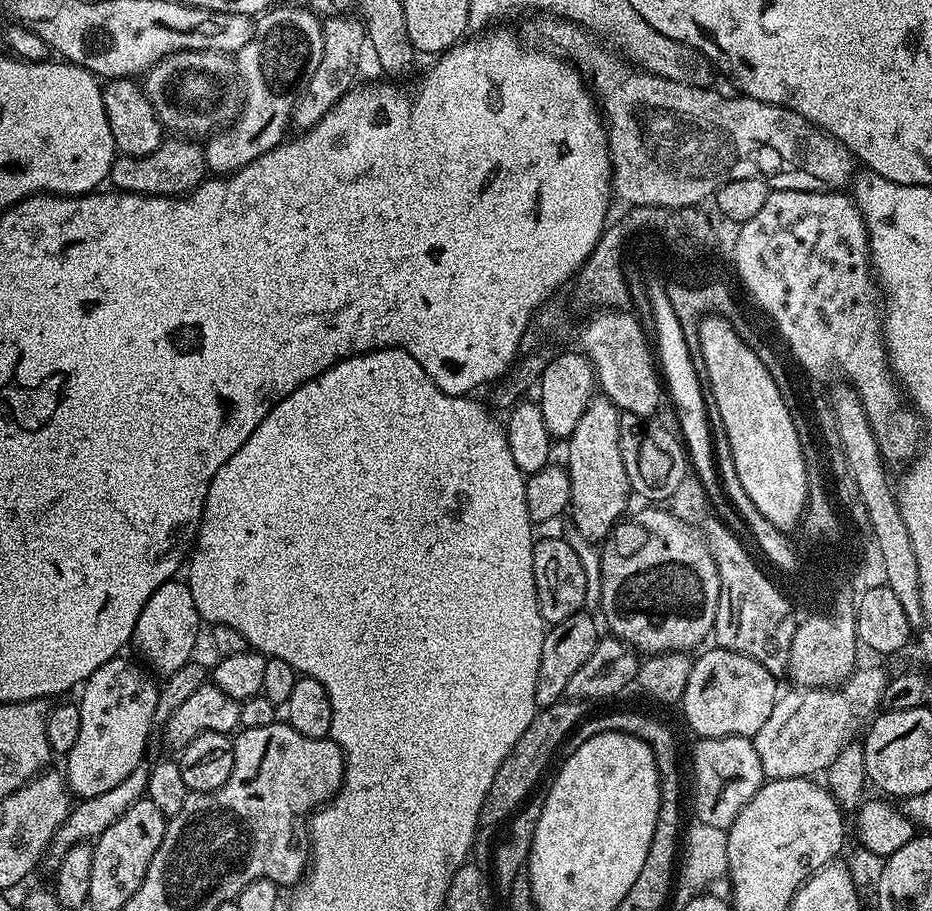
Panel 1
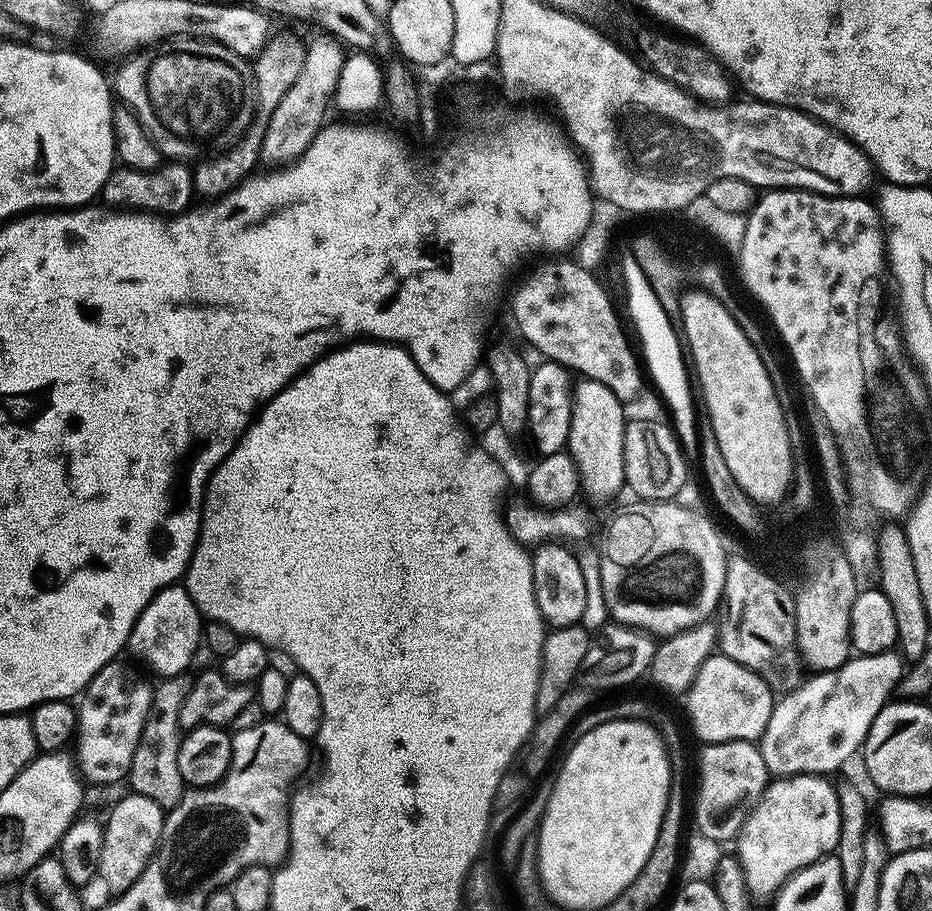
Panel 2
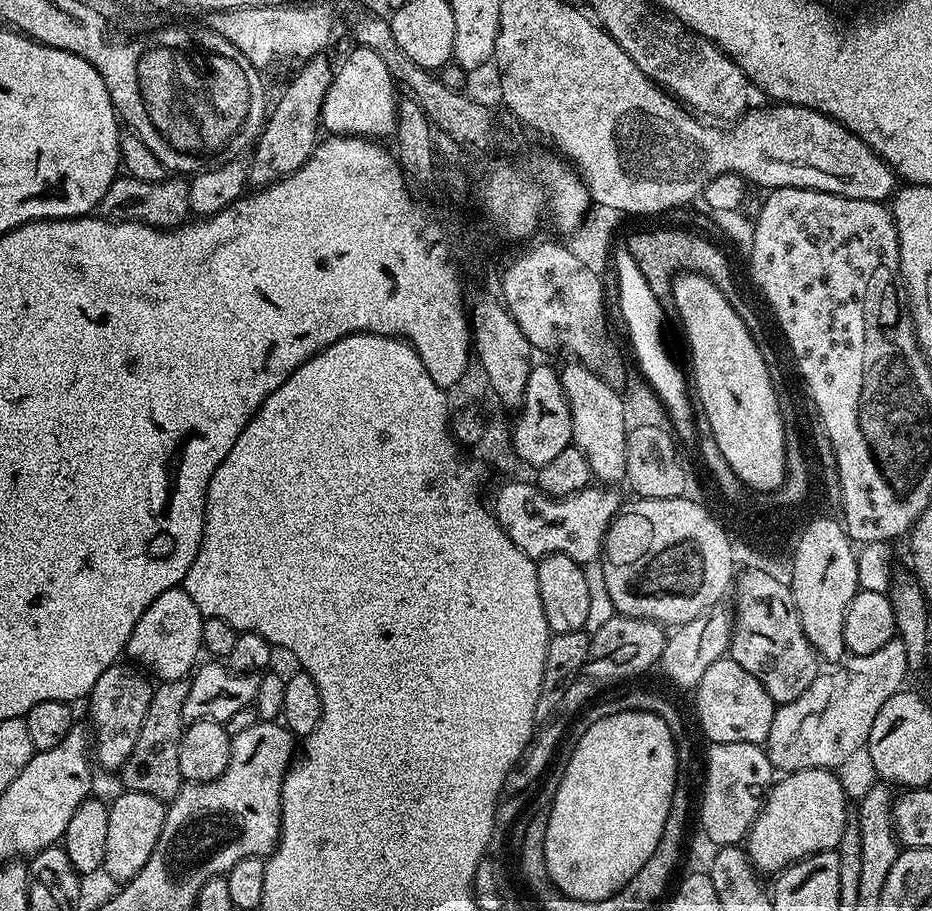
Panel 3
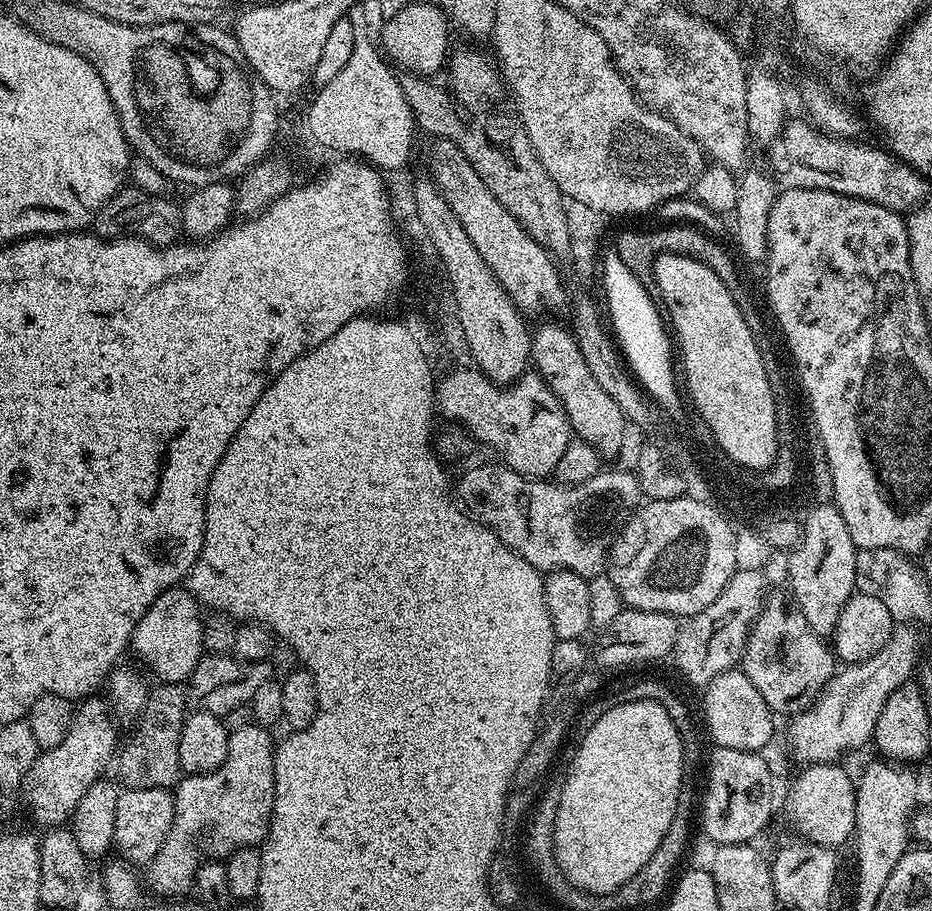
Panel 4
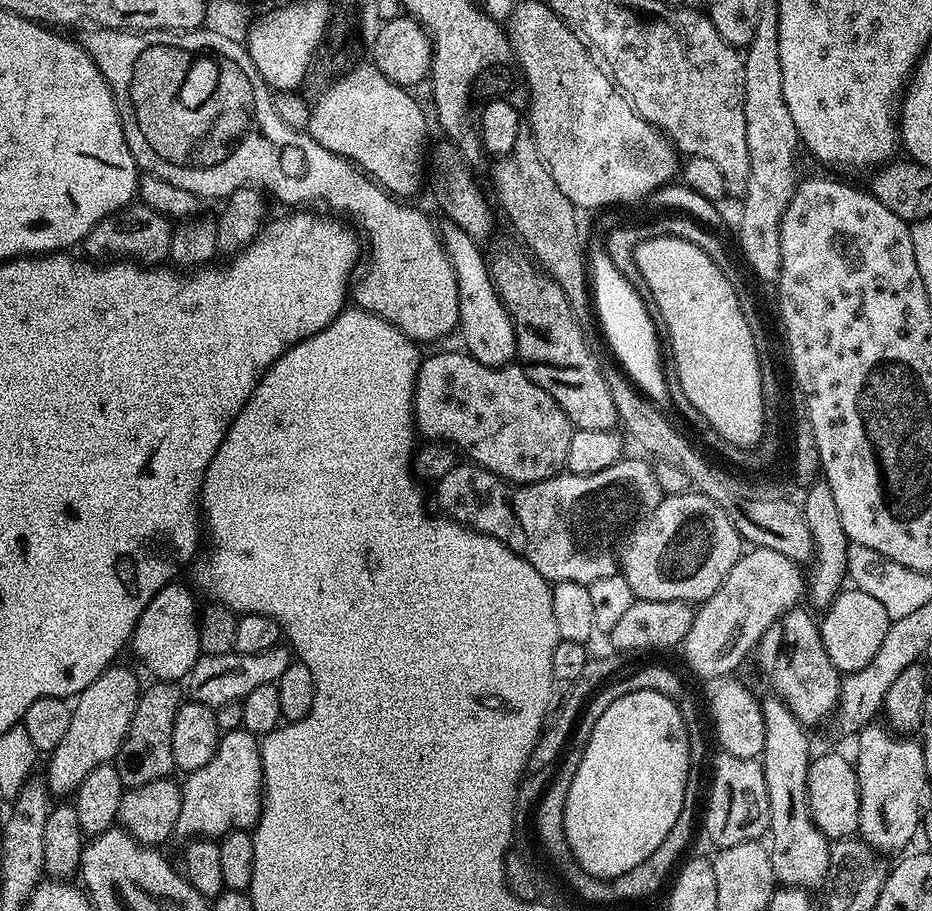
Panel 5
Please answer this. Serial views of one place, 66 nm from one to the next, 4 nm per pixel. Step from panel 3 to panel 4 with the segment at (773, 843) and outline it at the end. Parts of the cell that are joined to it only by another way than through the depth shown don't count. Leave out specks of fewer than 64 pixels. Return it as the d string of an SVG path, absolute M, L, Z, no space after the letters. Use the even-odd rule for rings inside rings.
M839 763L809 764L803 769L804 773L792 784L788 792L788 820L801 832L803 839L809 844L827 844L841 846L853 839L856 830L856 786L853 777L848 777Z

